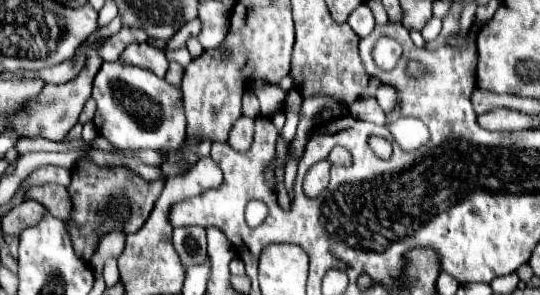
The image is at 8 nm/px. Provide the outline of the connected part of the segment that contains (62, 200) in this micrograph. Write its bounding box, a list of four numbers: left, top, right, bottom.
[25,187,72,221]

